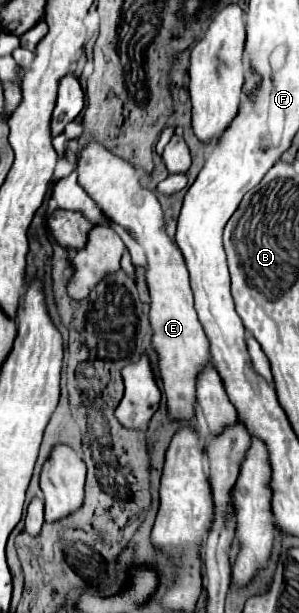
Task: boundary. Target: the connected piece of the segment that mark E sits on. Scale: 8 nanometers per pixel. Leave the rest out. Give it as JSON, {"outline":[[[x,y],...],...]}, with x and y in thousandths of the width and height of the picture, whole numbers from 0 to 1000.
{"outline":[[[304,232],[284,238],[264,271],[271,307],[324,330],[324,336],[398,369],[431,375],[431,385],[492,414],[485,457],[505,483],[505,532],[512,564],[532,577],[532,607],[545,617],[545,639],[559,646],[565,675],[592,685],[632,685],[645,679],[652,656],[652,613],[679,594],[699,591],[699,558],[645,499],[645,476],[632,467],[632,444],[605,408],[552,378],[545,343],[518,316],[472,303],[458,281],[418,261],[344,245],[344,238]]]}

